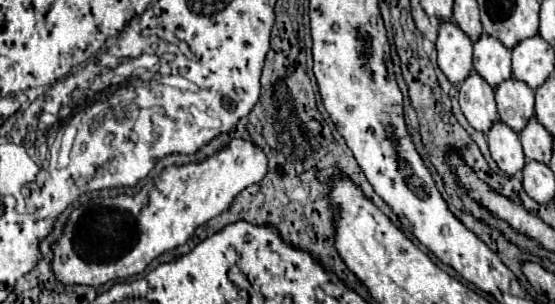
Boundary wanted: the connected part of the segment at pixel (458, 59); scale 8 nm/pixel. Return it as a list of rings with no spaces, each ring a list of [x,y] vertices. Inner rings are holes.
[[[442,21],[436,39],[438,65],[452,83],[460,83],[472,71],[472,41],[458,23]]]

